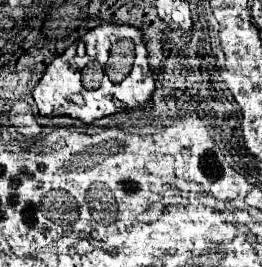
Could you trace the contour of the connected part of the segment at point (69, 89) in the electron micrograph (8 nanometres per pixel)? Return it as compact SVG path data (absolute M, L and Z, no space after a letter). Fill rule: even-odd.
M101 25L93 31L89 31L83 39L73 43L71 47L65 49L63 55L59 55L45 71L41 81L37 83L33 91L33 99L37 103L39 115L45 117L57 117L57 115L69 115L73 119L81 119L83 123L93 123L95 119L115 115L117 111L131 111L131 109L141 109L147 103L151 103L153 95L153 73L147 63L147 49L141 41L141 31L131 27L131 25ZM121 37L139 37L139 53L135 55L135 69L131 75L121 83L121 85L111 85L109 79L103 79L101 87L95 91L83 91L81 87L81 69L89 61L101 61L107 63L109 57L109 47L113 41L119 41Z

